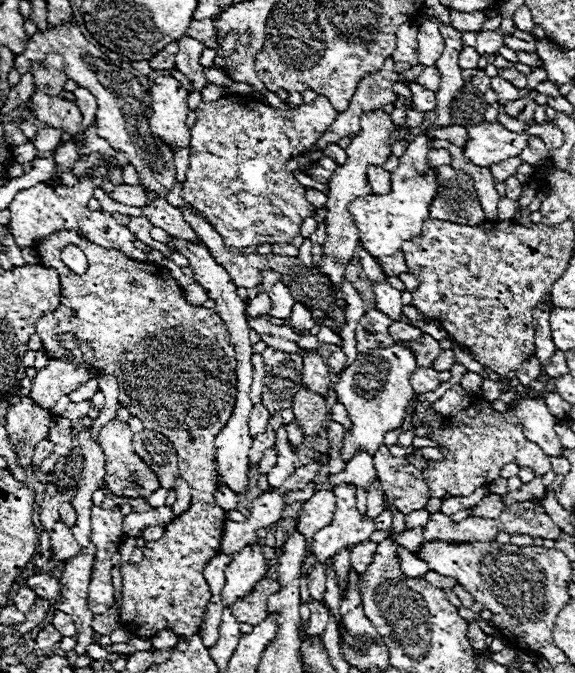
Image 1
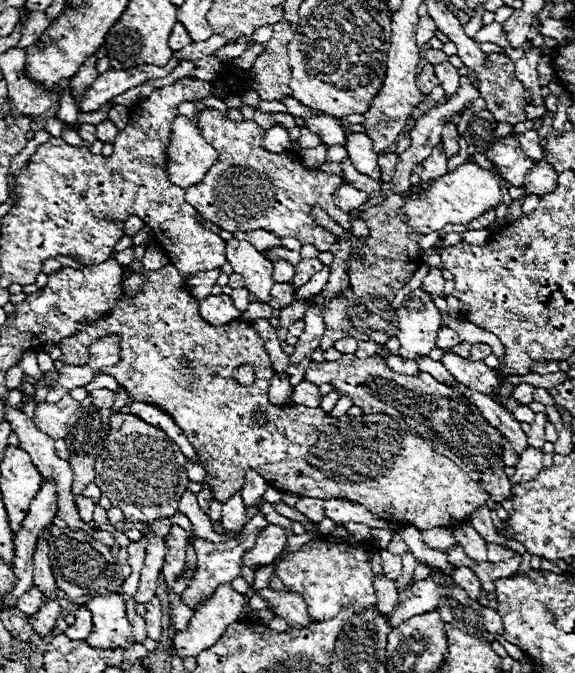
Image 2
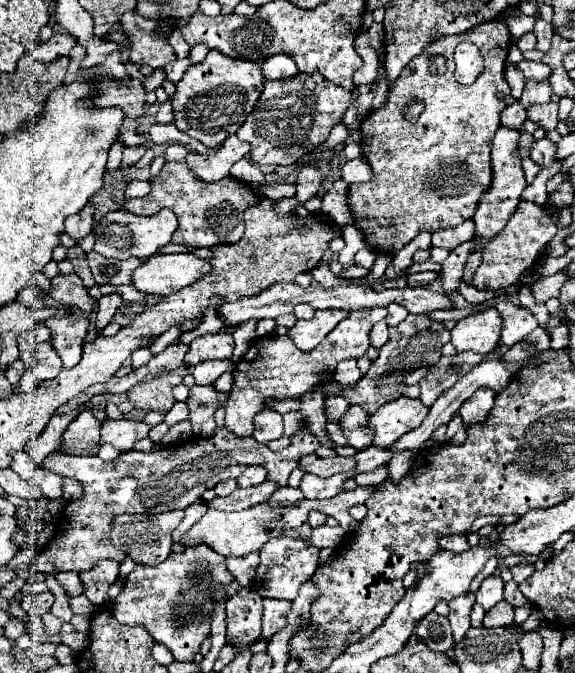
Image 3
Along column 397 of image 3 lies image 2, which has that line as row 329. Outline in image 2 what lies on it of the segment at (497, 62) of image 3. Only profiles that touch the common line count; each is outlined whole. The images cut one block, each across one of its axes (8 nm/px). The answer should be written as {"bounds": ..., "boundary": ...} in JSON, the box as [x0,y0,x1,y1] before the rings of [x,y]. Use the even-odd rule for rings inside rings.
{"bounds":[58,264,488,530],"boundary":[[[172,264],[160,270],[144,270],[144,290],[136,298],[122,294],[116,310],[106,318],[84,324],[74,336],[58,342],[62,358],[70,366],[88,364],[88,350],[96,338],[116,334],[120,338],[120,362],[114,368],[100,370],[118,380],[118,384],[138,402],[150,402],[162,406],[176,424],[184,430],[190,444],[200,456],[202,466],[208,472],[208,482],[214,486],[214,494],[220,502],[232,498],[242,490],[242,480],[248,468],[256,470],[264,480],[276,484],[282,492],[302,492],[312,498],[344,498],[356,502],[376,514],[382,520],[412,524],[420,530],[428,528],[456,528],[488,502],[488,494],[468,478],[450,458],[436,454],[432,446],[420,438],[404,418],[392,418],[388,414],[360,414],[334,418],[322,408],[306,408],[302,404],[272,406],[268,402],[270,384],[270,356],[266,354],[262,338],[242,320],[228,322],[224,326],[212,326],[198,314],[198,302],[190,298],[186,280]],[[240,364],[252,364],[256,368],[256,382],[252,386],[240,386],[232,378],[232,372]],[[260,406],[268,414],[268,424],[260,428],[250,412]],[[310,460],[324,460],[322,466],[310,464]]]}

